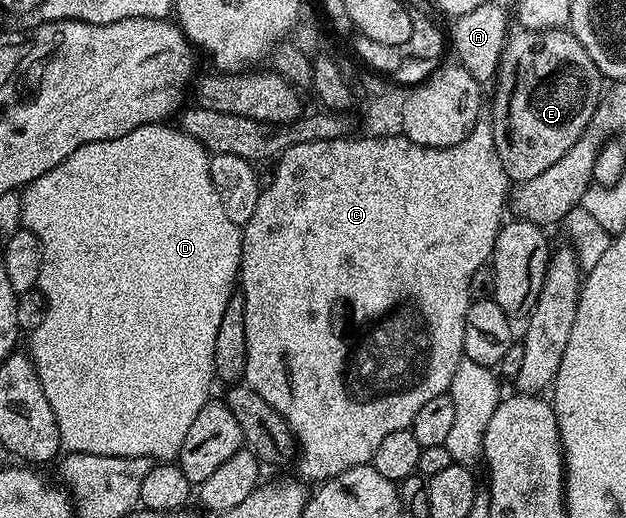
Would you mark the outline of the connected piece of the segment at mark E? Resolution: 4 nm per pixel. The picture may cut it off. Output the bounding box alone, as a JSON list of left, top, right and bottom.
[491,27,603,183]

